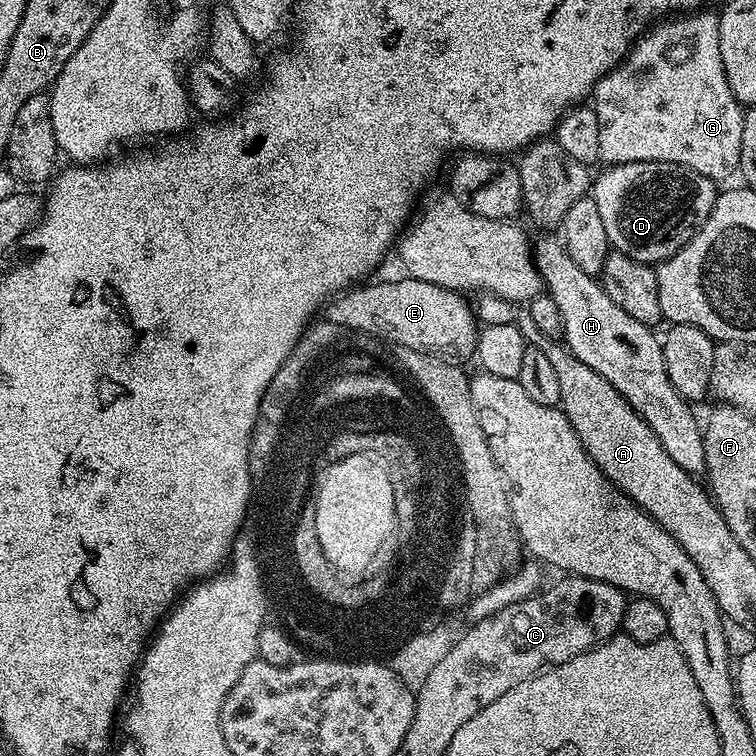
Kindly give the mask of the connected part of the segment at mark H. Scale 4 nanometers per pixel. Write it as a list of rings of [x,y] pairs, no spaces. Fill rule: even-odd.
[[[544,234],[534,244],[534,259],[540,272],[540,279],[547,295],[554,298],[560,311],[562,340],[569,352],[578,362],[590,366],[654,430],[658,442],[682,466],[682,470],[693,474],[705,471],[702,424],[696,421],[689,405],[674,390],[670,378],[666,374],[664,349],[658,336],[647,324],[638,322],[638,318],[630,318],[622,306],[618,306],[606,294],[603,283],[599,279],[586,275],[578,266],[574,266],[574,258],[564,248],[563,239]]]

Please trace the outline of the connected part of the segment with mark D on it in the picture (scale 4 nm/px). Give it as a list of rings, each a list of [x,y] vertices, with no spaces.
[[[626,162],[605,167],[603,170],[605,172],[601,176],[595,177],[590,195],[598,202],[598,211],[602,213],[608,243],[615,251],[634,258],[634,262],[642,262],[649,266],[658,266],[663,260],[678,254],[678,250],[682,250],[682,246],[686,246],[686,242],[694,238],[696,231],[706,222],[718,195],[717,181],[681,164]]]

